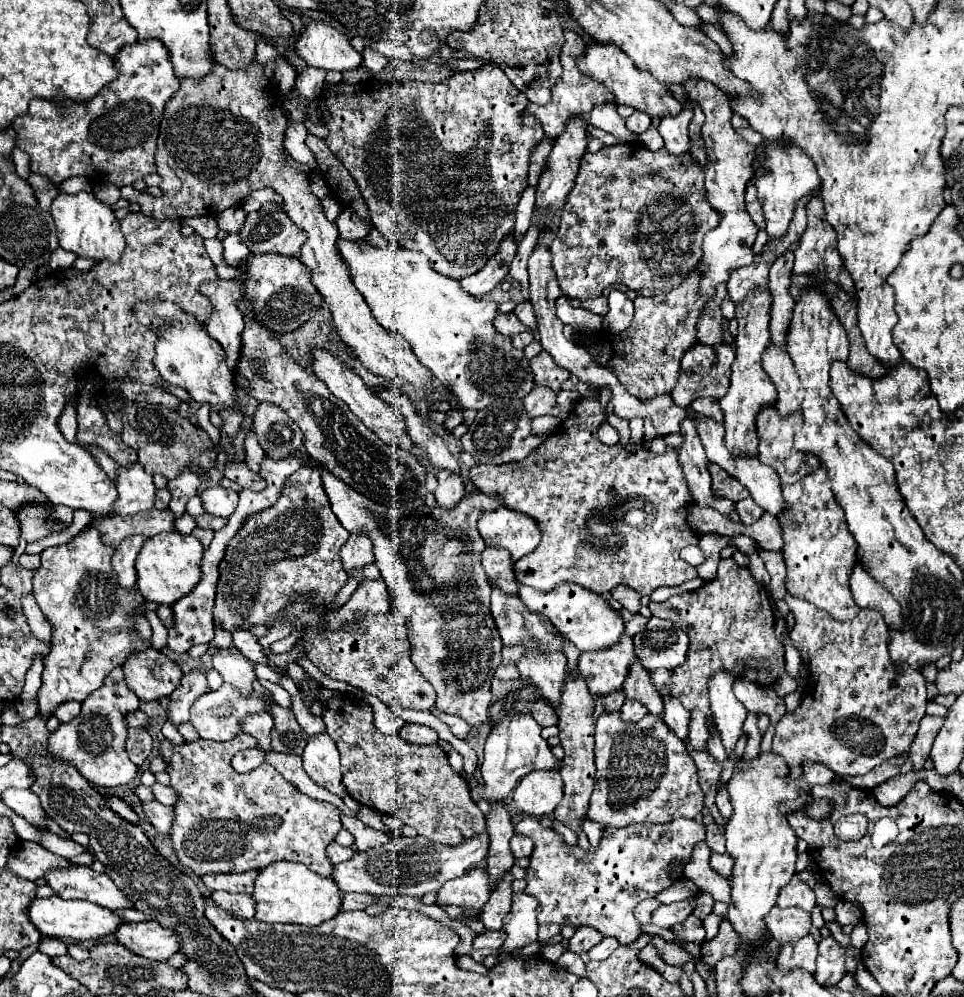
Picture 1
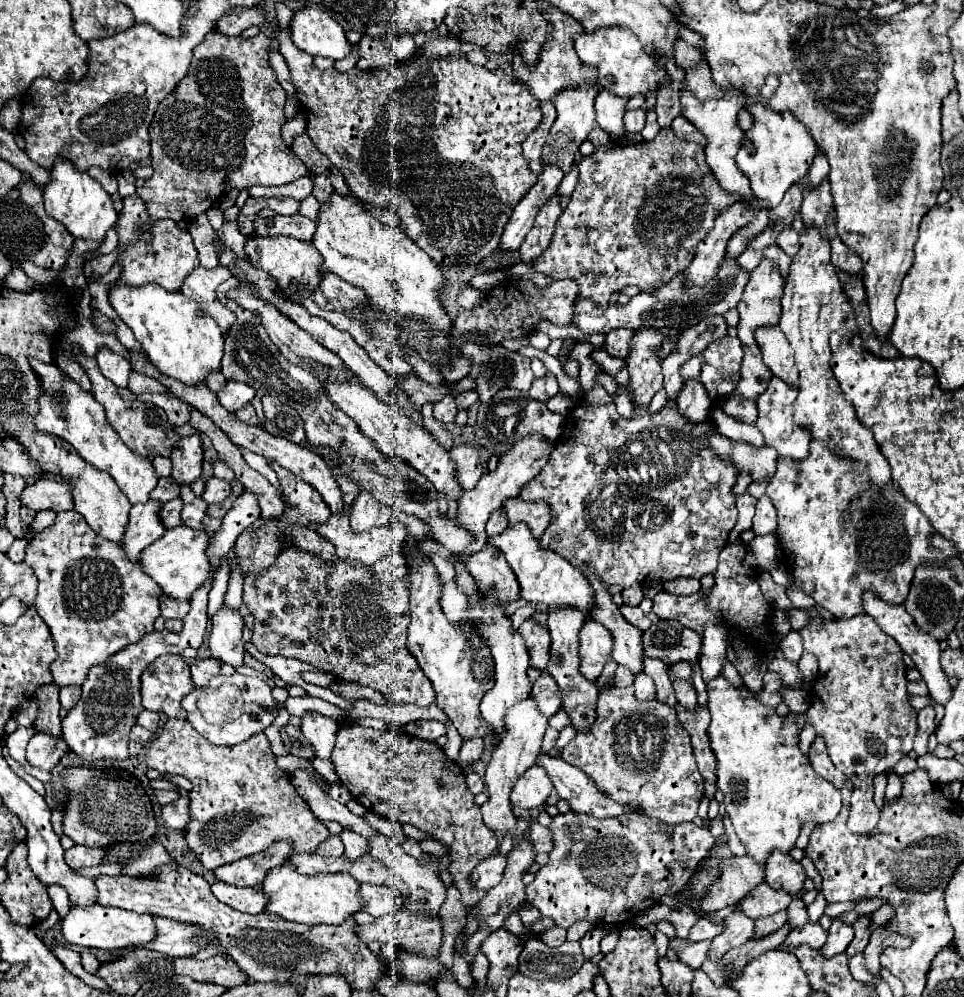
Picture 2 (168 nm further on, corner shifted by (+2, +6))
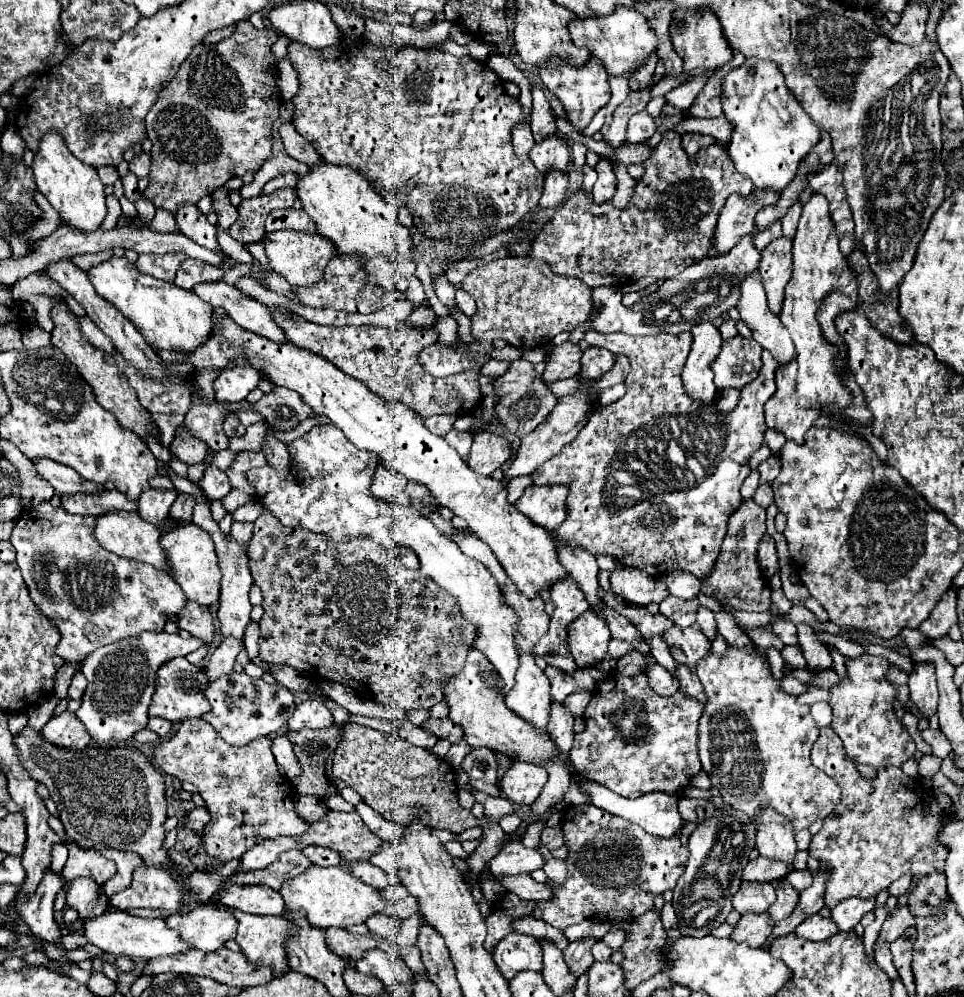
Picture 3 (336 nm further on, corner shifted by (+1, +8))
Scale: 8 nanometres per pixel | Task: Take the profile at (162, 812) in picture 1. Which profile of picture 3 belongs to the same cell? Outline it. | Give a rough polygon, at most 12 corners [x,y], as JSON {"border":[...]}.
{"border":[[195,807],[185,815],[185,827],[201,833],[209,823],[205,807]]}

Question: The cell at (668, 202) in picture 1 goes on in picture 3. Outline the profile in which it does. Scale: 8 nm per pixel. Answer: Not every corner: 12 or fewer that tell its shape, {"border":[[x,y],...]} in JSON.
{"border":[[663,133],[627,209],[577,189],[529,257],[589,287],[669,279],[755,189]]}

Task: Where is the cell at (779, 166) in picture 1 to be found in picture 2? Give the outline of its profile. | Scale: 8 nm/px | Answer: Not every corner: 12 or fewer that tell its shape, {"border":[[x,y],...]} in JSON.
{"border":[[768,75],[744,107],[754,123],[736,165],[770,209],[808,173],[818,153],[790,111],[764,101]]}

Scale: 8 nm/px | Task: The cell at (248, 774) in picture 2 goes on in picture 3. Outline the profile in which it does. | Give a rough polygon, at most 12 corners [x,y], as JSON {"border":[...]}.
{"border":[[185,719],[153,749],[193,783],[211,821],[205,853],[241,859],[309,823],[271,737],[233,747]]}

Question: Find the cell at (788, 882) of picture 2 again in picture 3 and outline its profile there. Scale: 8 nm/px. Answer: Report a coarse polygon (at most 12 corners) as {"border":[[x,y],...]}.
{"border":[[775,811],[761,815],[759,855],[793,865],[793,829]]}

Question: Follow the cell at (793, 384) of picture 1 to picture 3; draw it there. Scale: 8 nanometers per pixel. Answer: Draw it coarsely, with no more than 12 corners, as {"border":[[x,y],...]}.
{"border":[[757,271],[737,303],[753,339],[787,365],[795,357],[789,331],[767,307]]}

